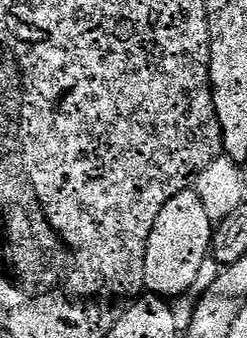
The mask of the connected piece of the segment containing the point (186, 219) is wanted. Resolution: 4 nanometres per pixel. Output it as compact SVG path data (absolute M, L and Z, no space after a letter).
M195 189L178 192L162 208L146 245L144 284L147 293L165 300L175 300L189 293L194 280L198 280L198 271L210 256L213 229L214 224L210 216L206 216L206 208L202 208L202 200Z

